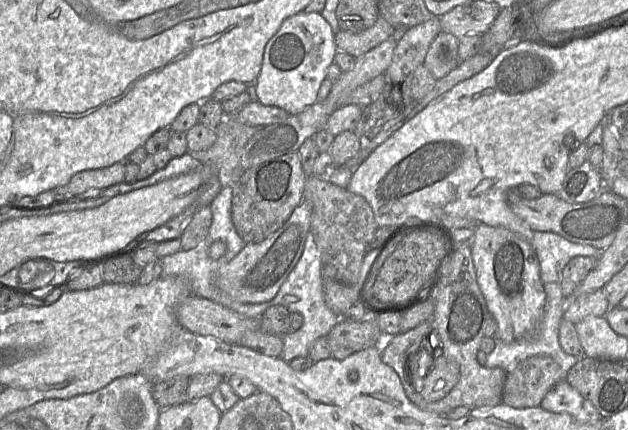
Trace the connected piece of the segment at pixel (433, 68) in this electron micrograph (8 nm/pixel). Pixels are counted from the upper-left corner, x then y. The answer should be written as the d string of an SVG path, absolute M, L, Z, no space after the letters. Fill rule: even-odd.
M440 32L430 44L423 65L436 80L459 65L459 40L450 33Z

